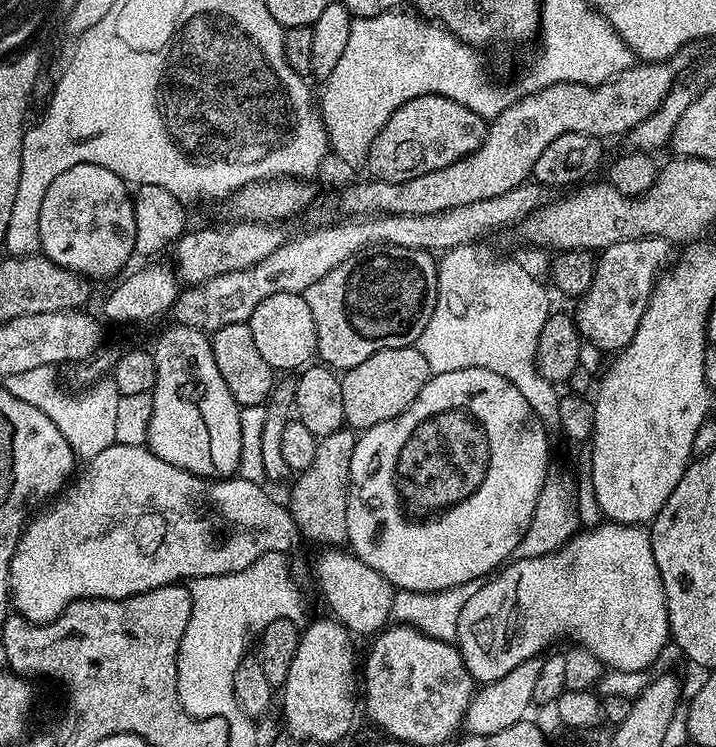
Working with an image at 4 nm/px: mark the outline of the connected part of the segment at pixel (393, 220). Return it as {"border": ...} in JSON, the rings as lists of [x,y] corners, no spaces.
{"border":[[[529,182],[514,190],[506,190],[506,194],[498,194],[498,198],[470,202],[467,206],[454,206],[454,210],[438,214],[344,218],[339,221],[341,224],[328,224],[305,236],[287,239],[278,250],[274,250],[274,254],[270,254],[270,258],[262,258],[262,262],[246,270],[218,274],[218,278],[185,287],[177,296],[170,316],[175,323],[198,328],[205,334],[213,334],[235,323],[247,324],[258,302],[274,294],[303,294],[307,288],[314,286],[314,282],[318,282],[318,278],[326,278],[334,266],[342,266],[342,262],[359,257],[377,246],[443,254],[483,241],[480,240],[483,236],[500,232],[511,224],[519,225],[527,220],[531,212],[544,207],[549,200],[549,189],[543,184]]]}

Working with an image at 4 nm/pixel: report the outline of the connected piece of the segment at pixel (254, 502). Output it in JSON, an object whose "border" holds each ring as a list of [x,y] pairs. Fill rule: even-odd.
{"border":[[[111,444],[102,454],[94,454],[83,467],[47,507],[29,519],[12,555],[8,579],[10,604],[32,624],[54,622],[75,600],[121,600],[167,584],[191,582],[199,576],[246,570],[246,566],[258,562],[267,552],[291,553],[296,540],[301,539],[292,513],[252,480],[208,480],[195,476],[185,468],[162,462],[143,444]]]}

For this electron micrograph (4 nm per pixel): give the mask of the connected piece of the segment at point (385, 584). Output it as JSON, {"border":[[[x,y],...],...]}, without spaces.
{"border":[[[328,546],[323,549],[324,552],[316,560],[316,584],[320,587],[320,592],[324,595],[324,600],[328,603],[328,608],[333,617],[341,622],[348,632],[357,636],[371,637],[373,634],[381,631],[389,623],[392,615],[392,598],[394,589],[392,583],[382,574],[378,574],[378,570],[374,570],[374,566],[366,566],[366,562],[362,562],[351,551],[345,550],[340,546]]]}

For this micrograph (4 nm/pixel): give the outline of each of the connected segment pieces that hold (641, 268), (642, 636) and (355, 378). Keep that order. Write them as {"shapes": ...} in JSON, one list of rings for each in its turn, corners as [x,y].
{"shapes":[[[[646,238],[618,242],[599,253],[593,282],[577,303],[581,304],[574,309],[576,325],[587,343],[589,340],[594,347],[615,354],[634,338],[634,330],[638,330],[638,322],[642,322],[642,314],[646,314],[656,281],[662,270],[669,267],[668,248],[667,240]]],[[[602,522],[596,528],[580,530],[575,533],[567,544],[558,552],[553,552],[551,556],[542,558],[526,558],[525,560],[513,559],[505,563],[491,578],[485,579],[480,585],[478,594],[470,597],[470,602],[462,609],[462,614],[458,614],[456,623],[455,645],[462,654],[462,662],[466,662],[466,670],[472,675],[473,681],[481,685],[494,682],[502,678],[502,674],[510,674],[514,666],[522,666],[530,658],[544,654],[544,651],[555,642],[559,636],[568,636],[571,632],[576,632],[584,624],[584,608],[580,605],[580,580],[576,577],[576,572],[572,569],[572,560],[596,560],[596,644],[594,651],[597,659],[609,669],[618,671],[644,672],[659,658],[664,652],[664,647],[670,644],[670,633],[668,630],[668,607],[666,606],[666,594],[662,586],[662,578],[658,574],[658,562],[654,562],[654,546],[652,545],[652,534],[647,527],[638,524],[617,524],[615,522]]],[[[415,346],[387,348],[370,354],[366,362],[358,362],[358,366],[347,369],[340,376],[345,425],[353,430],[363,430],[378,426],[378,422],[398,418],[398,414],[405,412],[410,402],[418,398],[429,375],[426,358],[422,358],[420,349]]]]}

